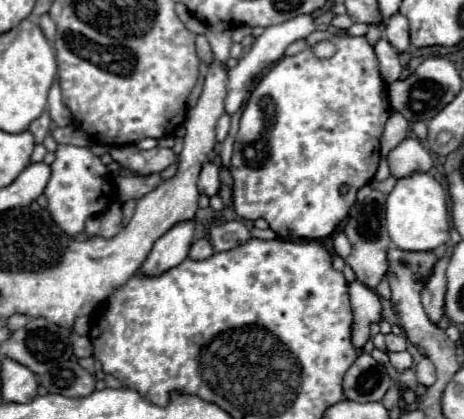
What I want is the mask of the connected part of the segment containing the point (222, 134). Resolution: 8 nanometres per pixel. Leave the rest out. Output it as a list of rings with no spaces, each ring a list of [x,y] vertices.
[[[224,113],[224,115],[220,117],[218,125],[216,125],[216,141],[220,141],[220,143],[222,143],[222,141],[226,139],[228,131],[230,131],[230,115],[228,115],[228,113]]]

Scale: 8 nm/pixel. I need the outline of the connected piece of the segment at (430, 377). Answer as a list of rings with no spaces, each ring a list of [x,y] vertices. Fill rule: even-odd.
[[[424,357],[416,365],[416,377],[418,377],[418,383],[424,385],[424,387],[430,387],[436,381],[436,371],[434,371],[434,365],[432,365],[432,361],[428,357]]]

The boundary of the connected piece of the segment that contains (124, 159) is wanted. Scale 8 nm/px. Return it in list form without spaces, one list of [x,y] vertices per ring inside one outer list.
[[[122,145],[122,147],[112,147],[110,155],[116,163],[120,163],[124,169],[130,169],[136,175],[162,173],[166,167],[170,167],[176,161],[176,153],[172,149],[162,149],[162,147],[142,151],[136,145]]]

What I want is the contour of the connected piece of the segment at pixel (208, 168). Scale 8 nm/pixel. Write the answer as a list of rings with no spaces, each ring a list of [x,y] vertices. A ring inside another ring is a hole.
[[[206,163],[202,167],[200,179],[198,179],[198,189],[200,189],[200,193],[204,193],[208,197],[218,195],[218,191],[220,191],[220,169],[214,163]]]

